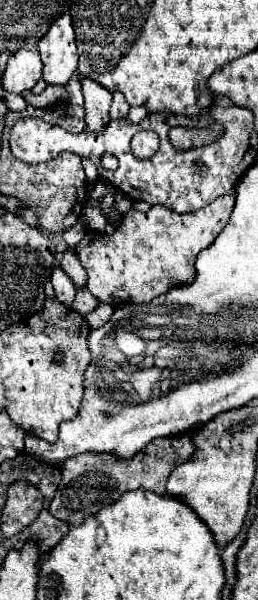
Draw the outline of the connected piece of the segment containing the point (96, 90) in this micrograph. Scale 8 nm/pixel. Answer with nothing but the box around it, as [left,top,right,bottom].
[79,78,111,132]

